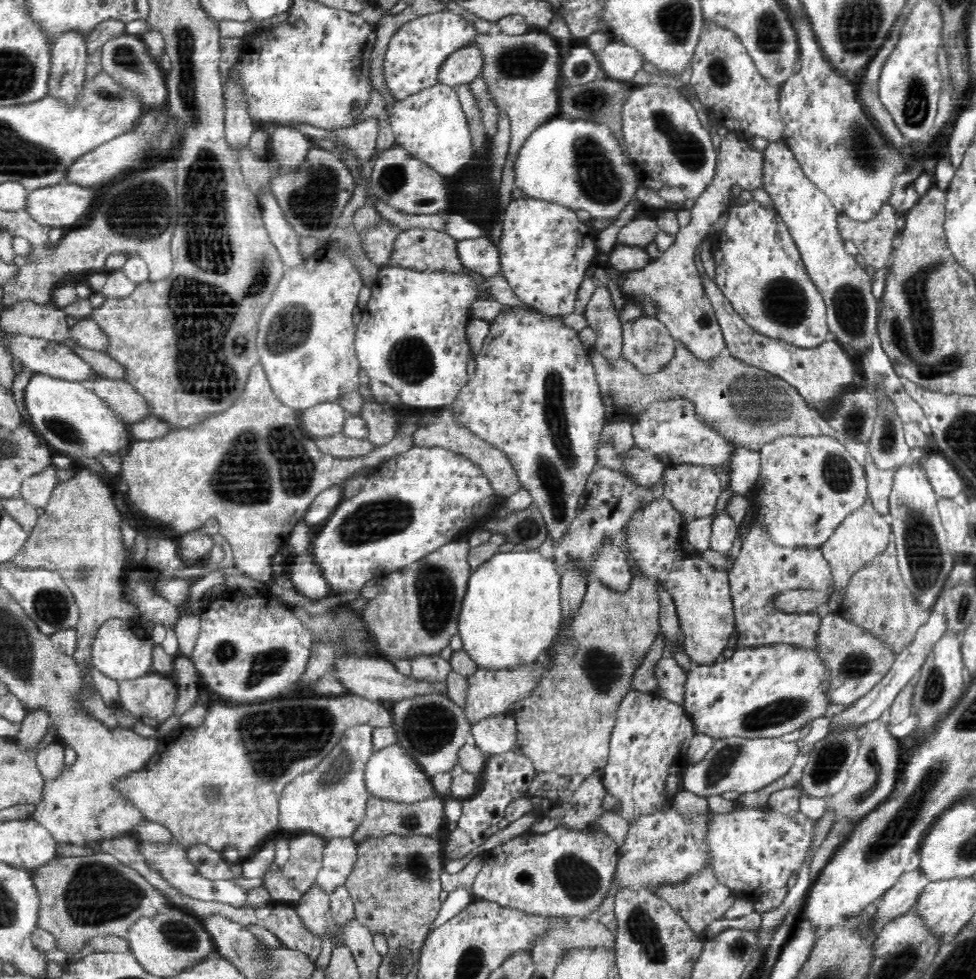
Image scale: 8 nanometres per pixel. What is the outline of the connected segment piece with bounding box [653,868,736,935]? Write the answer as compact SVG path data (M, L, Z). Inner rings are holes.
M710 868L702 869L701 873L694 873L689 880L680 885L662 885L654 889L653 893L665 900L691 926L691 929L701 935L707 926L725 916L725 912L733 905L736 896L733 890L717 881Z

